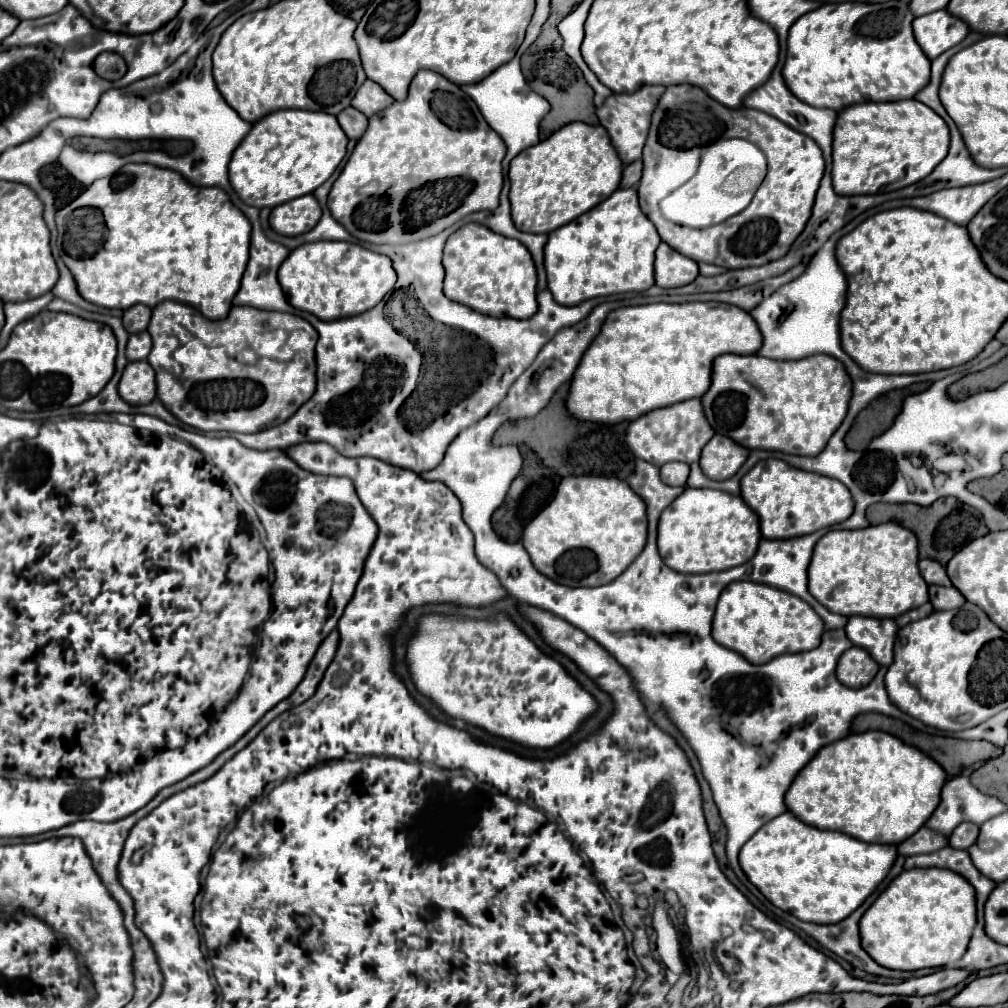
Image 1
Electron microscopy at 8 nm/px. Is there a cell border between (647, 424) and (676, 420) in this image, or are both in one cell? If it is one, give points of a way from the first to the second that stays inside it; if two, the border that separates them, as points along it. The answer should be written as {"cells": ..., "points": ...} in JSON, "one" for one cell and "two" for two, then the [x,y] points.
{"cells":"one","points":[[661,419]]}

